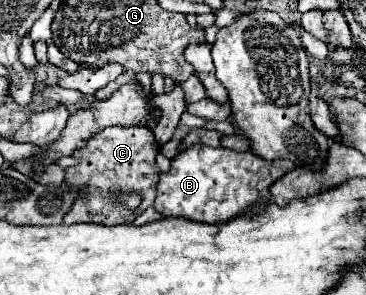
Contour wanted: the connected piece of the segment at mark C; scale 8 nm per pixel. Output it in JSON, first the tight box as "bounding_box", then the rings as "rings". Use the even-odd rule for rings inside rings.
{"bounding_box":[64,127,160,225],"rings":[[[106,127],[90,137],[86,145],[74,151],[72,157],[78,159],[78,165],[66,169],[66,183],[78,187],[78,199],[64,217],[66,225],[74,223],[100,223],[100,225],[122,225],[132,223],[142,211],[146,211],[156,199],[156,155],[160,147],[154,139],[154,133],[148,127]],[[138,193],[142,203],[138,209],[126,209],[120,203],[122,195]]]}

